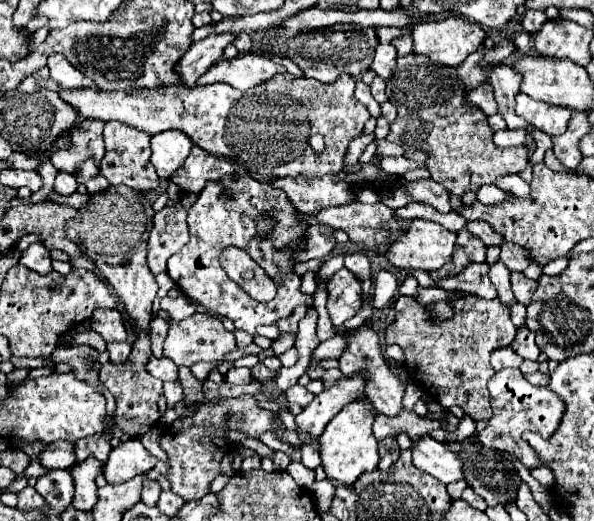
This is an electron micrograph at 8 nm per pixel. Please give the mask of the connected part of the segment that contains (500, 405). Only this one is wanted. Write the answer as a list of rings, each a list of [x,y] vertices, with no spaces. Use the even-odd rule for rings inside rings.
[[[520,369],[496,371],[488,383],[488,391],[492,397],[490,401],[492,401],[493,415],[486,429],[478,433],[480,443],[484,447],[500,449],[516,455],[530,469],[540,467],[542,463],[536,459],[534,451],[522,441],[522,433],[534,431],[548,439],[554,433],[554,427],[558,427],[558,419],[562,419],[562,401],[546,387],[534,387],[532,383],[528,383],[520,373]]]

